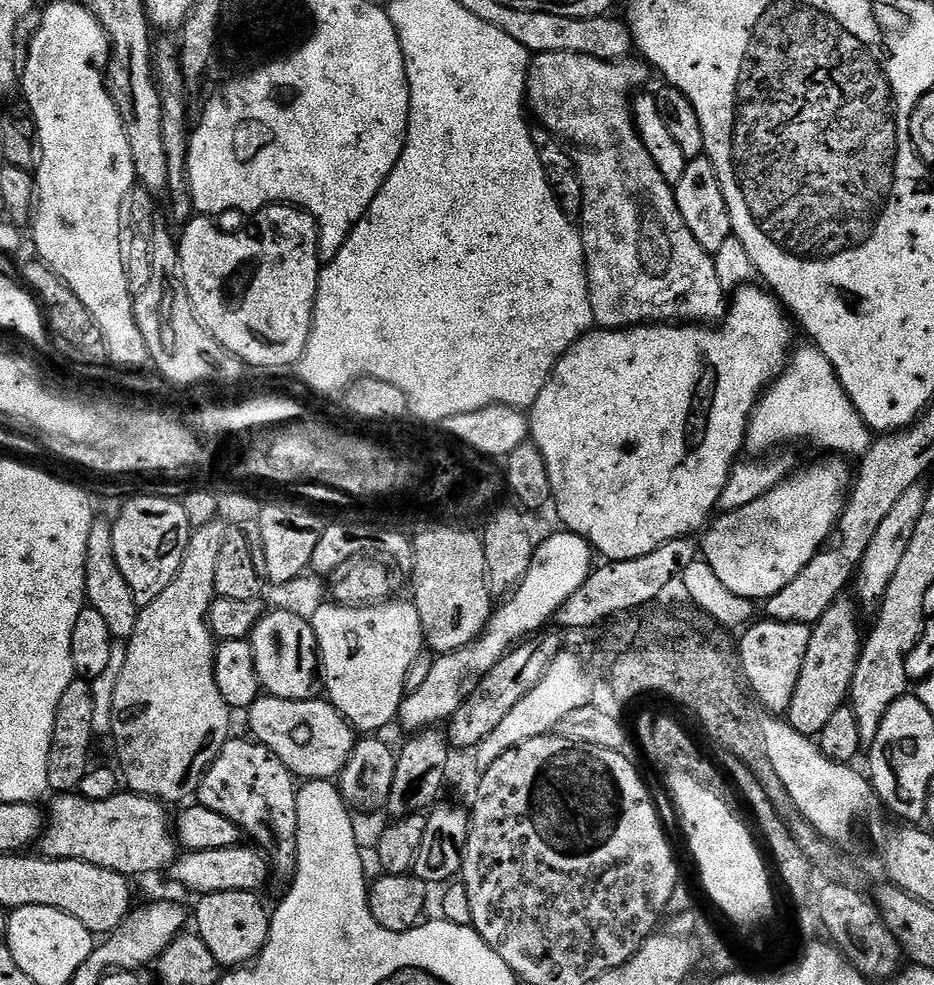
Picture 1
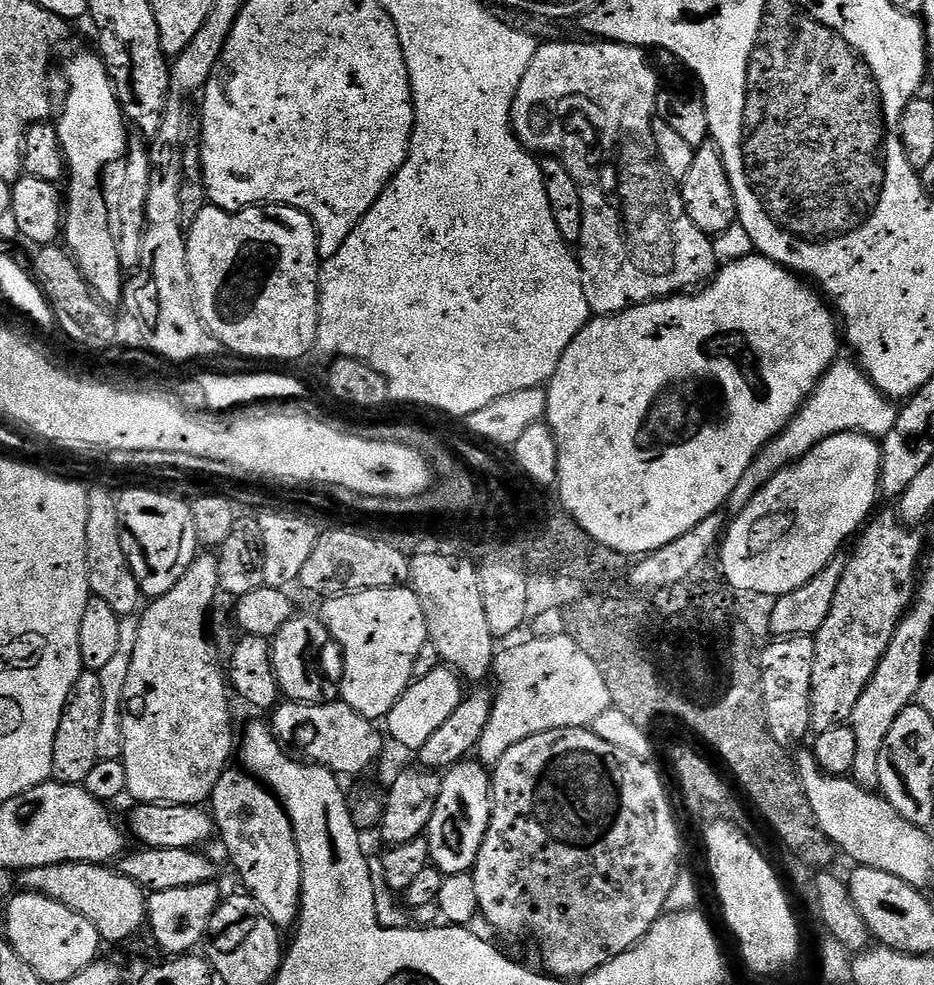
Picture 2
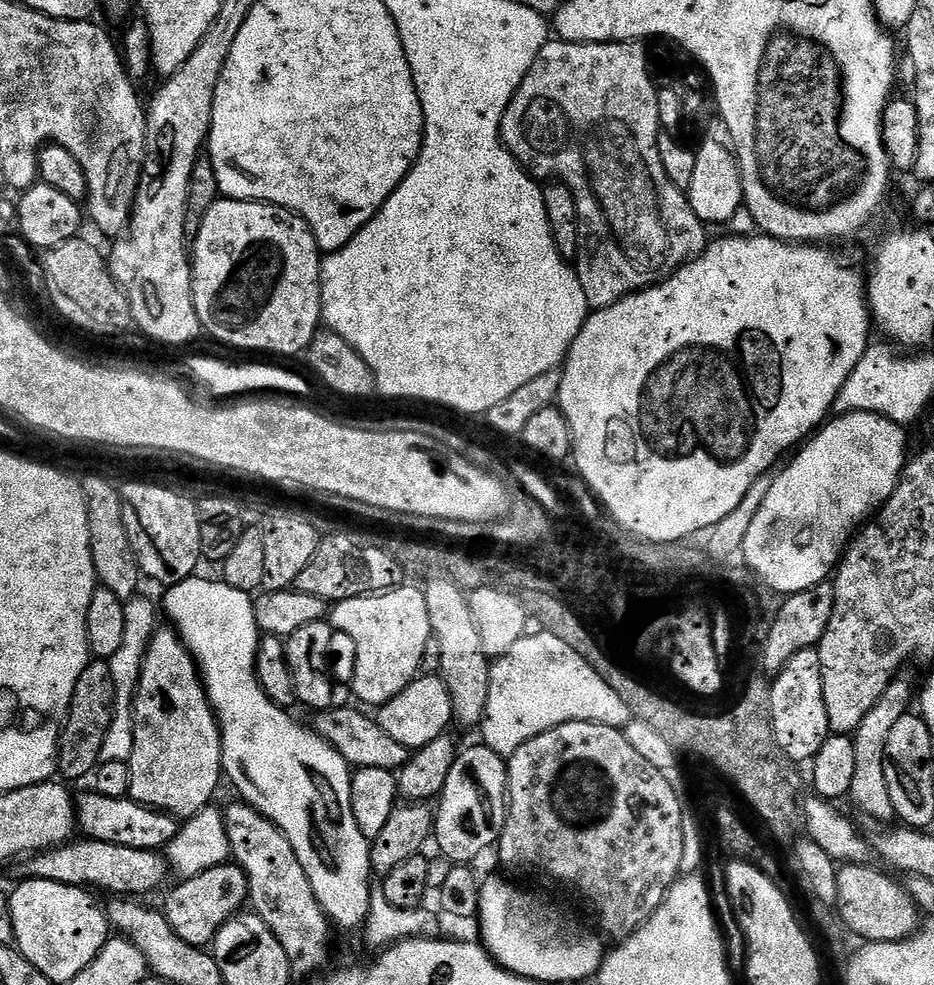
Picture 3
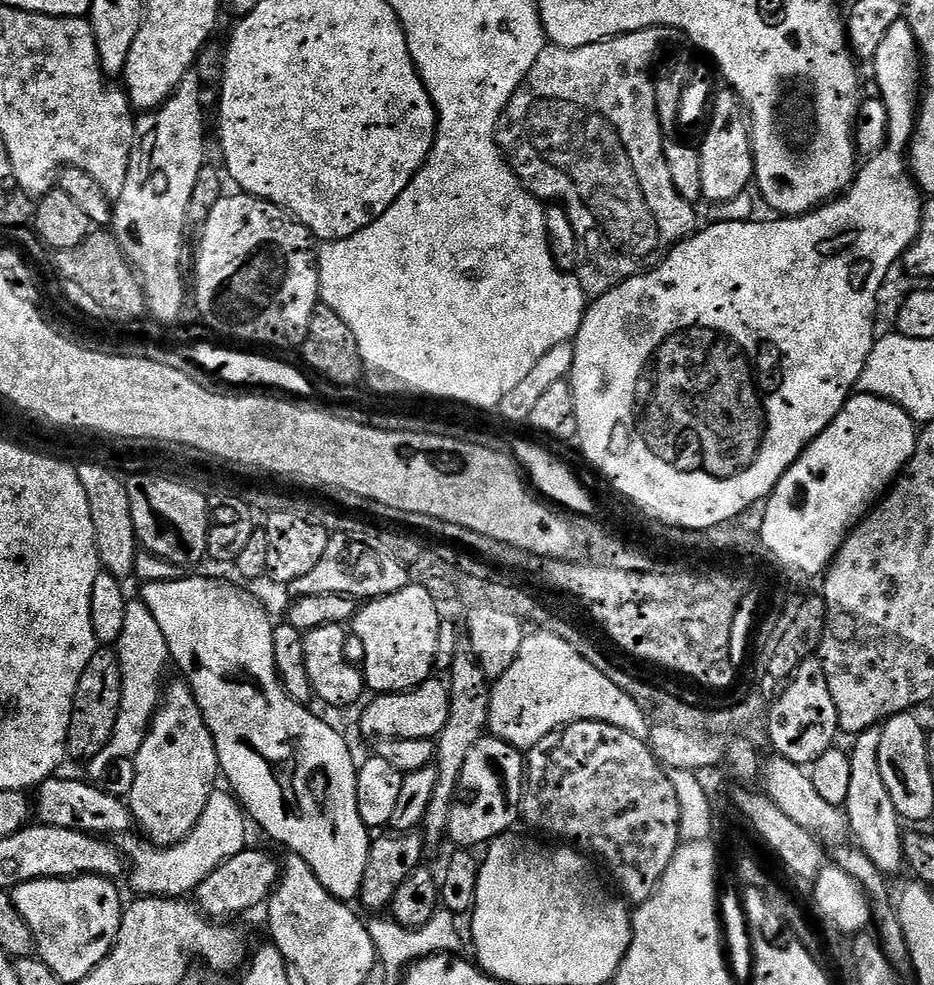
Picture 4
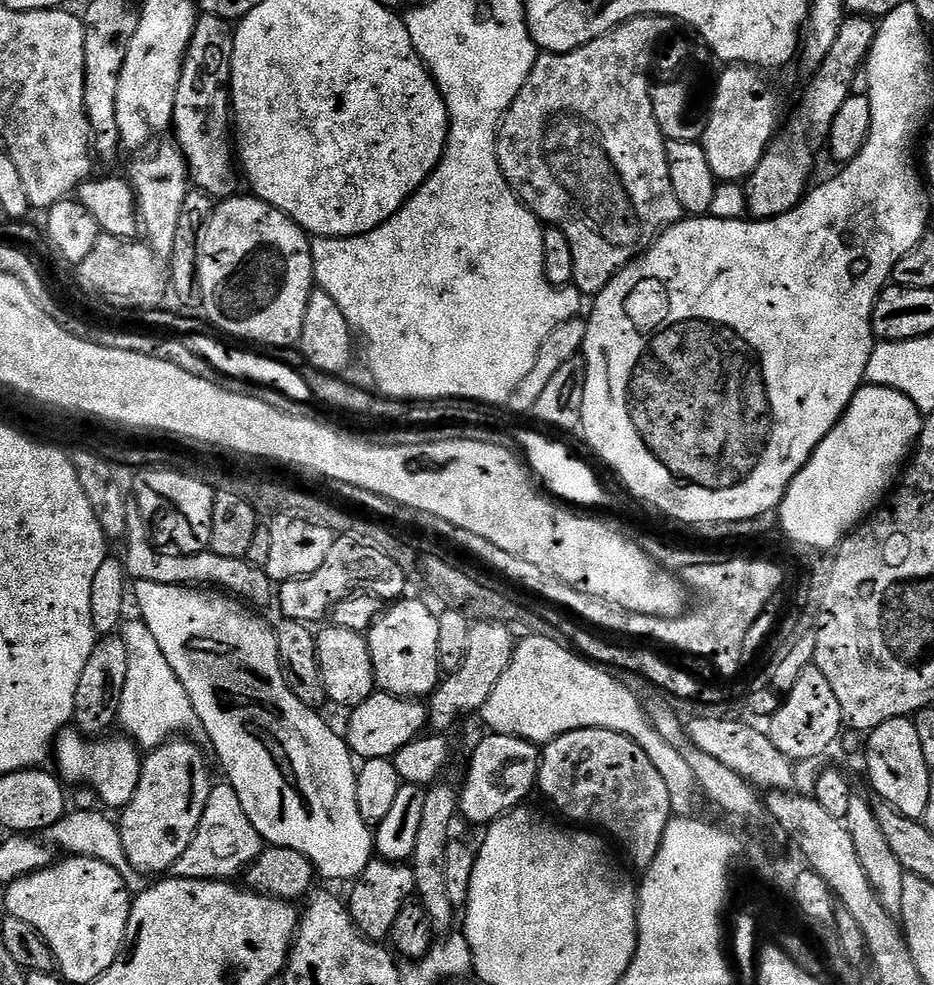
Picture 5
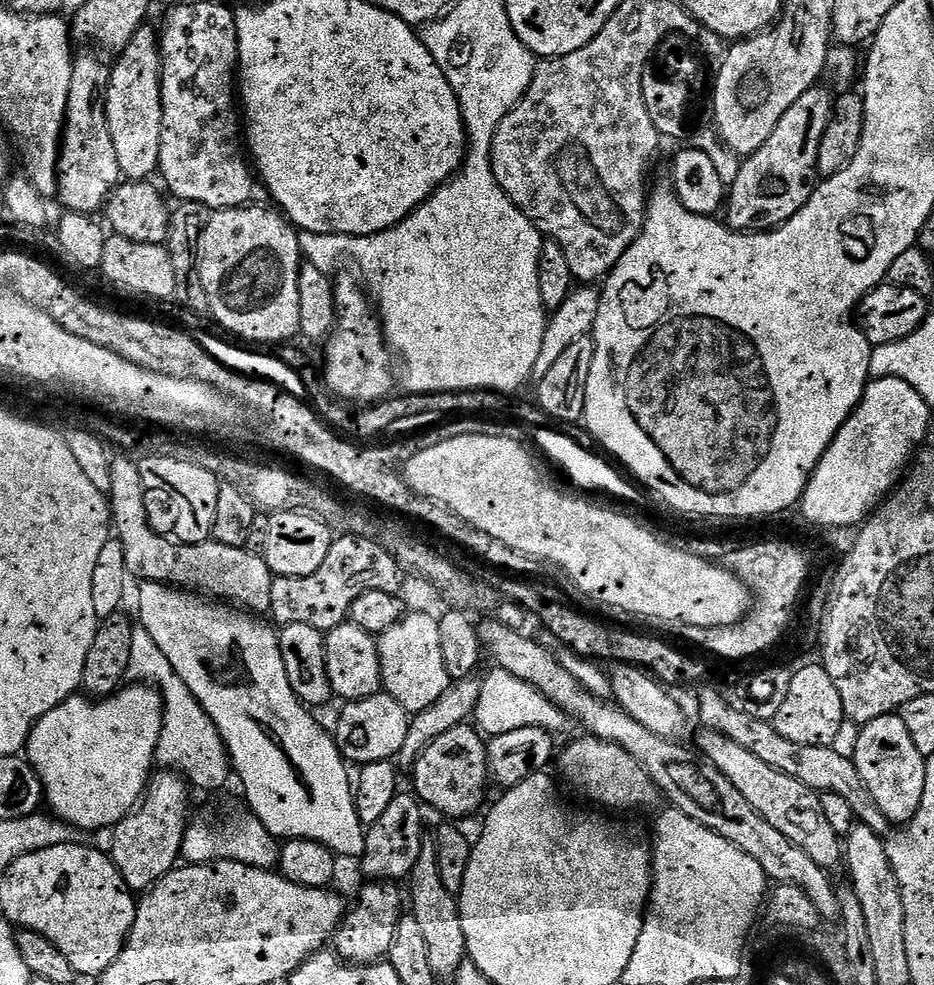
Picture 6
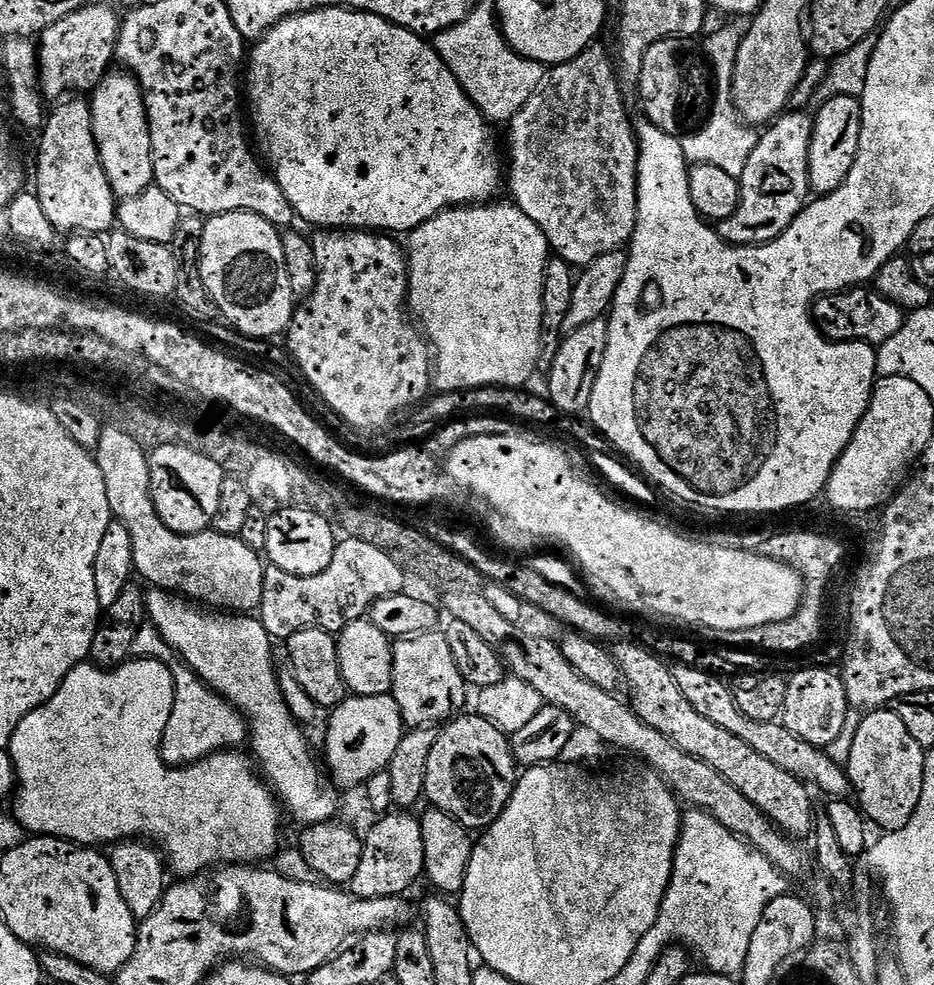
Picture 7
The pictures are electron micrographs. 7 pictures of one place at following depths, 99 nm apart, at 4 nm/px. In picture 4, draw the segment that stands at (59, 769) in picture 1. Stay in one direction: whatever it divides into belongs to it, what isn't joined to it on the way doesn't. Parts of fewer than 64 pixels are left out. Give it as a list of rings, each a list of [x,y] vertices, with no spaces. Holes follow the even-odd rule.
[[[108,646],[97,647],[94,658],[86,662],[82,678],[78,678],[78,690],[74,694],[74,706],[70,714],[70,730],[66,752],[69,757],[91,762],[110,742],[114,734],[114,722],[118,722],[118,710],[122,702],[122,670],[120,659]]]

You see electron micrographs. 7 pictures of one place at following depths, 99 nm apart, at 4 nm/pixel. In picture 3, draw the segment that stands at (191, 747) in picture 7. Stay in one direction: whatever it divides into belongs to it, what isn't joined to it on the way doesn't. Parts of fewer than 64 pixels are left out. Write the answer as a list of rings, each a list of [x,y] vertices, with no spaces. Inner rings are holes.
[[[137,594],[131,600],[124,601],[124,613],[126,614],[126,631],[122,637],[122,646],[118,654],[114,654],[108,661],[110,674],[114,678],[114,694],[116,706],[112,710],[110,730],[106,734],[106,742],[102,742],[102,754],[100,764],[106,762],[126,762],[132,753],[134,746],[134,730],[132,729],[132,699],[136,697],[138,678],[142,670],[144,655],[148,645],[152,643],[152,635],[156,633],[158,621],[156,621],[158,608],[151,604],[143,594]]]

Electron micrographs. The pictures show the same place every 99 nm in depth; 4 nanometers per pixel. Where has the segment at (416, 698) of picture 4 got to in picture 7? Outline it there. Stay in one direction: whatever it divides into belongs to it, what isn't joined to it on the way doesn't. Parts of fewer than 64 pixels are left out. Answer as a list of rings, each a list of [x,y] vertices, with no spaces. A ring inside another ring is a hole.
[[[349,695],[348,699],[331,709],[328,733],[322,745],[322,760],[331,779],[341,789],[347,790],[363,785],[372,776],[385,771],[405,731],[406,725],[398,710],[398,702],[392,695],[374,698]]]

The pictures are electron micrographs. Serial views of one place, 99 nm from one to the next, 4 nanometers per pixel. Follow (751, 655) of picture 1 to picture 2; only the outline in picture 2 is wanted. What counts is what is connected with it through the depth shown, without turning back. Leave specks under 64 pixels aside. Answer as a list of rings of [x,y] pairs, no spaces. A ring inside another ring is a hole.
[[[786,636],[771,641],[773,644],[763,645],[760,653],[760,685],[766,710],[766,726],[770,734],[779,744],[791,746],[804,735],[809,735],[808,707],[810,706],[810,682],[814,678],[814,658],[816,657],[816,641],[810,636]]]

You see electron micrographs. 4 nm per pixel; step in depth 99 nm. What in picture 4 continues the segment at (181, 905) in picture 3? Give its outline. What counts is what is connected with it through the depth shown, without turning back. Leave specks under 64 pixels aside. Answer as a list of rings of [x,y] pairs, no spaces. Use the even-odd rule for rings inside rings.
[[[239,852],[234,854],[234,858],[222,862],[222,866],[218,866],[218,870],[214,870],[214,874],[206,878],[206,882],[196,887],[195,903],[205,917],[216,922],[227,921],[227,916],[240,916],[259,904],[261,907],[267,901],[280,879],[280,869],[278,860],[264,852]]]

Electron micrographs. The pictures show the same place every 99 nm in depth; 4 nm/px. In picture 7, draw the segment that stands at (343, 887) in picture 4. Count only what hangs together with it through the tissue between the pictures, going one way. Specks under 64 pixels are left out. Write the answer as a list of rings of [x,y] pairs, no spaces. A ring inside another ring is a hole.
[[[163,590],[149,591],[146,599],[151,627],[160,631],[164,641],[176,651],[176,655],[188,667],[193,668],[199,674],[204,683],[209,684],[219,696],[229,700],[244,715],[244,719],[250,722],[251,755],[254,757],[263,779],[276,793],[281,805],[287,811],[289,808],[304,826],[321,824],[333,819],[338,812],[337,789],[333,787],[329,777],[322,771],[321,761],[317,757],[317,761],[312,757],[313,745],[304,729],[290,714],[290,710],[286,706],[286,698],[282,698],[278,664],[272,661],[274,641],[262,626],[262,622],[252,614],[213,614],[179,595]]]

